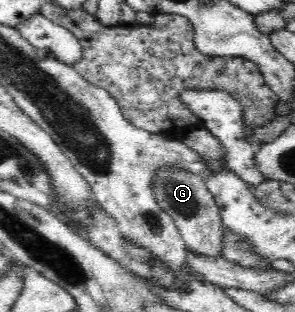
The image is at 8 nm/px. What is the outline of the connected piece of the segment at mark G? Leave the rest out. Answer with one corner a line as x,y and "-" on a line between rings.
160,167
152,177
152,190
158,206
166,211
176,223
187,252
218,259
223,256
223,220
212,192
201,174
183,169

